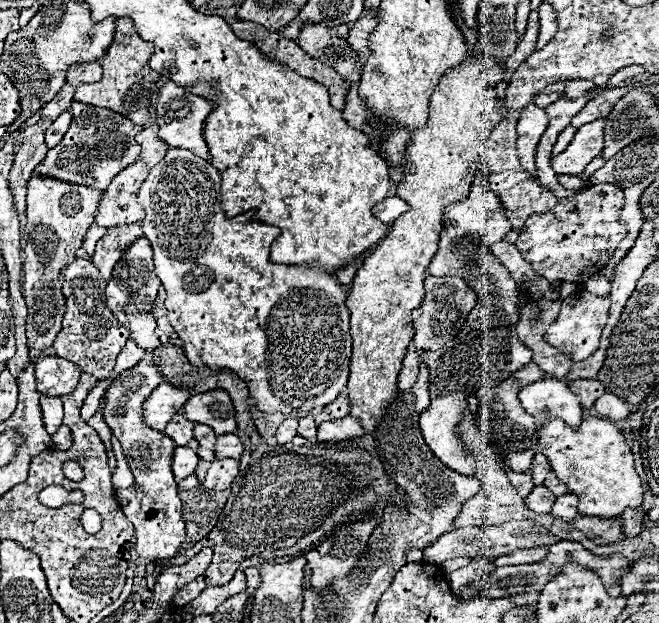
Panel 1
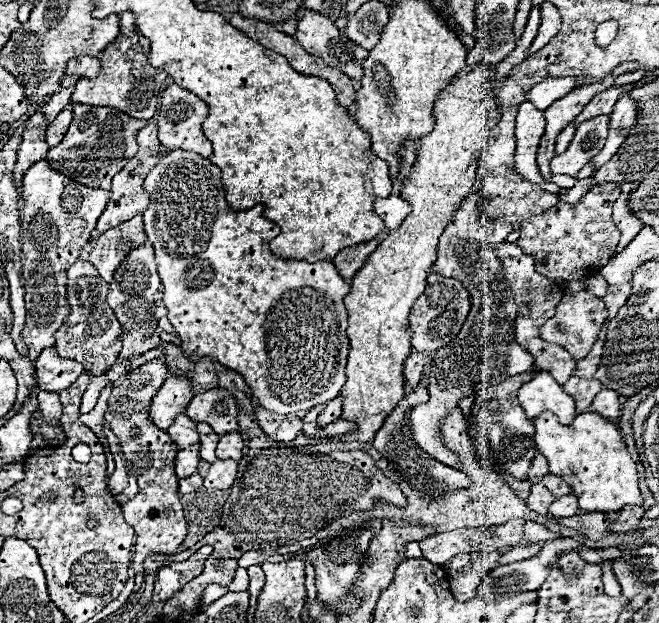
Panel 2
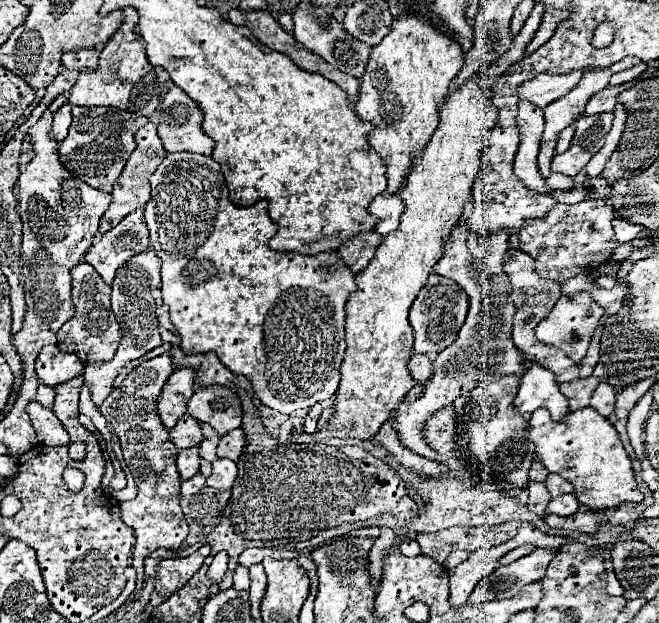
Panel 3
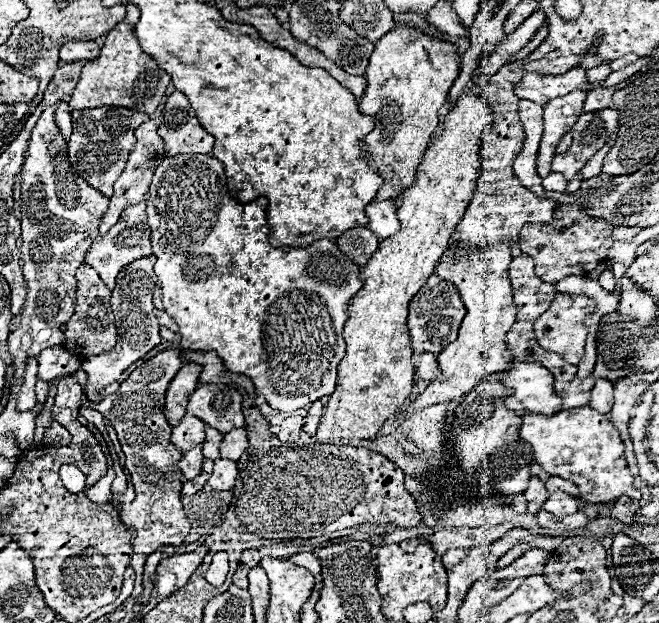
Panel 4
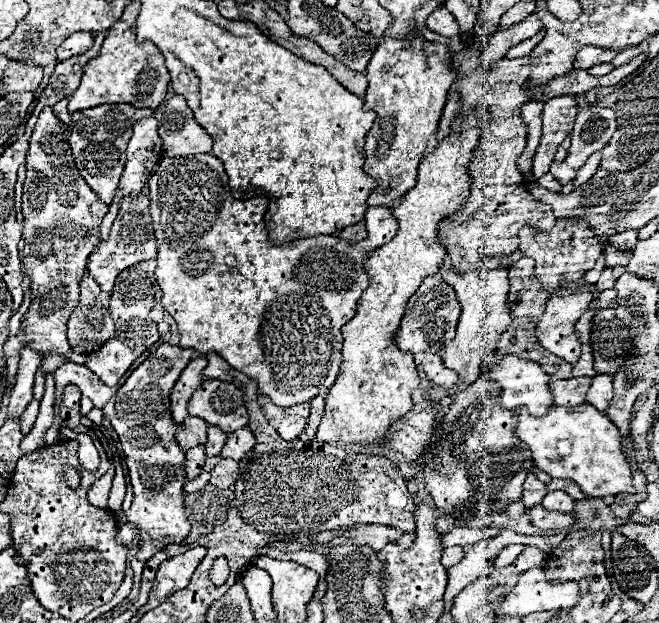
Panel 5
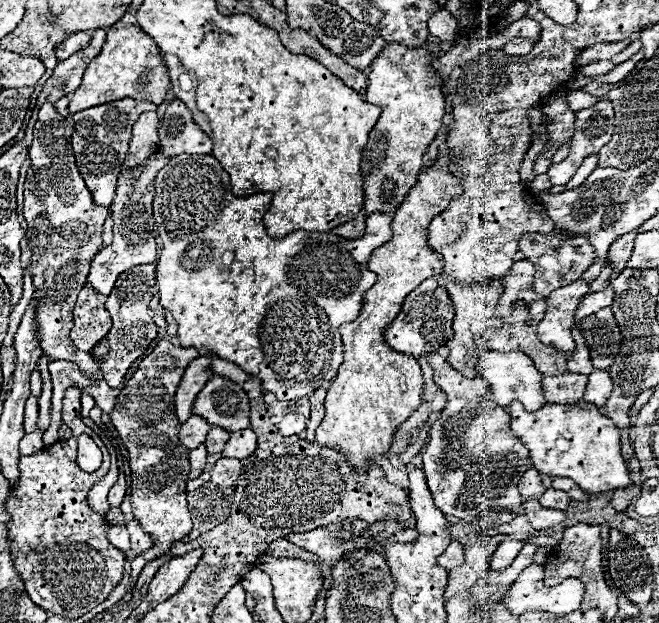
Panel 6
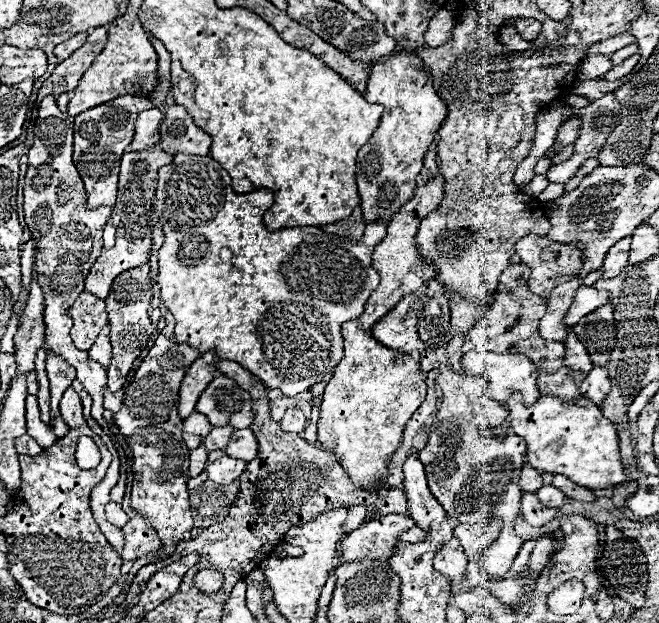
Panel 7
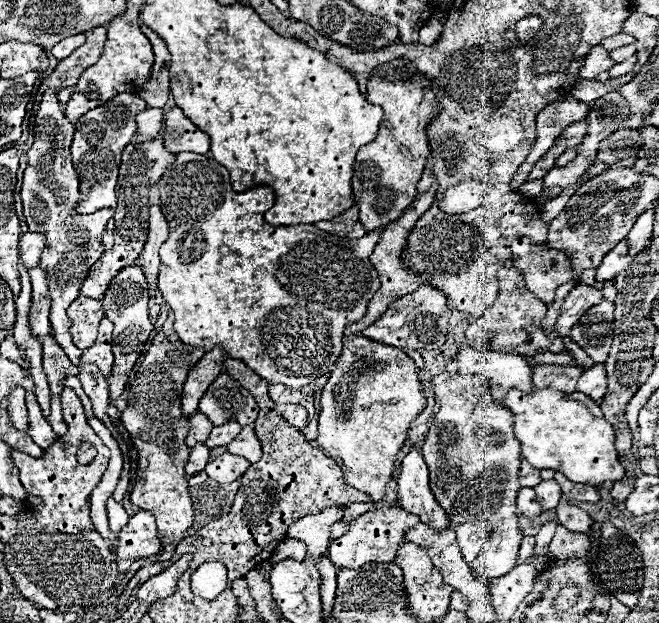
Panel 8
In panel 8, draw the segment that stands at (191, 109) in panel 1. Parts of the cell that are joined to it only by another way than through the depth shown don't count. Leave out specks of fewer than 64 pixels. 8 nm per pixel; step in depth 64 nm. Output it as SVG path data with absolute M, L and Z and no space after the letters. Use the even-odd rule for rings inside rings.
M172 108L162 124L162 138L166 148L172 154L180 152L194 152L208 156L210 152L210 138L202 130L198 130L180 108Z

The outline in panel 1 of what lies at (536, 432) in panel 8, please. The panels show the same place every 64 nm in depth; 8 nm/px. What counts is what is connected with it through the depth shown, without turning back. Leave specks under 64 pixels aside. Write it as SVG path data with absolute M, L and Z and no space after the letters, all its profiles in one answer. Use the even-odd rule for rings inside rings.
M588 416L572 430L560 418L550 420L538 430L540 452L550 460L552 472L580 498L578 510L582 516L616 518L624 508L642 504L642 482L634 468L634 458L622 432L608 420Z

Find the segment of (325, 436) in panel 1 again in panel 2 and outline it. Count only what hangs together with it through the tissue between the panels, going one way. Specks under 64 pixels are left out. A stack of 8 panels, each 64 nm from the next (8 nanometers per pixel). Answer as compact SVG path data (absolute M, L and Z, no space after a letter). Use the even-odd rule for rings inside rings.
M336 420L336 422L332 422L332 424L328 424L326 428L320 430L322 436L334 436L334 434L346 434L346 432L356 432L356 424L354 422Z

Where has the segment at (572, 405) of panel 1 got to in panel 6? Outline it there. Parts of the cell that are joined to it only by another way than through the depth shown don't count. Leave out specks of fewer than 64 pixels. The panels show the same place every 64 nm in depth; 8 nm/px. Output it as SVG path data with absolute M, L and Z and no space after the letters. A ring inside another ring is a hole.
M486 348L478 350L476 370L478 370L480 376L488 378L494 394L510 396L510 394L516 392L516 400L520 400L526 410L534 412L536 408L540 408L546 402L544 396L542 396L542 386L540 386L542 374L536 370L534 362L522 352L492 352L492 350L486 350Z

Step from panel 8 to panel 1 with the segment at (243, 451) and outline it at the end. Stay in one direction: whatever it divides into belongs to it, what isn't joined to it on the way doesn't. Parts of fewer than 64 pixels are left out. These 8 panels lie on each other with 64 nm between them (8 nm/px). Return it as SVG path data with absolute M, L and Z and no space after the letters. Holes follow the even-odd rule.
M222 434L218 436L218 442L216 442L216 458L236 458L240 460L242 456L242 442L236 434Z

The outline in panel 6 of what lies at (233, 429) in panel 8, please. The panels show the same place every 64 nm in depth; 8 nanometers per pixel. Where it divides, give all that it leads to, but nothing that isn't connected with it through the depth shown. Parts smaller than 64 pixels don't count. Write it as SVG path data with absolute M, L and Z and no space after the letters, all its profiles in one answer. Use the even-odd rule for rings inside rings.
M212 426L210 432L208 432L208 436L206 436L204 446L206 446L206 450L208 450L210 454L214 454L214 452L222 452L224 444L228 442L228 438L230 438L230 432L228 432L228 430L218 428L218 426Z

